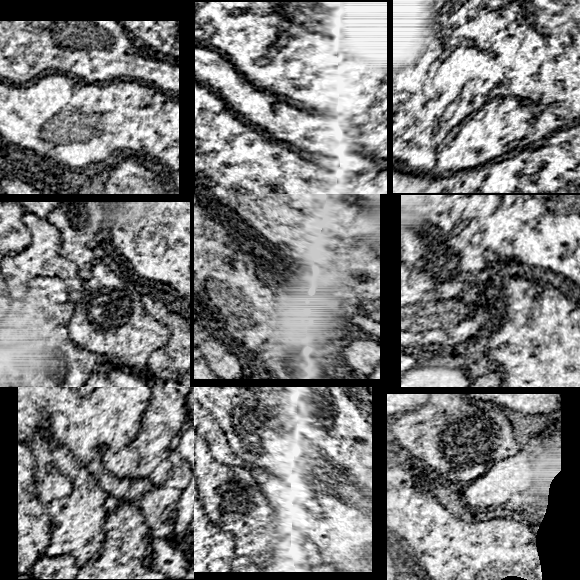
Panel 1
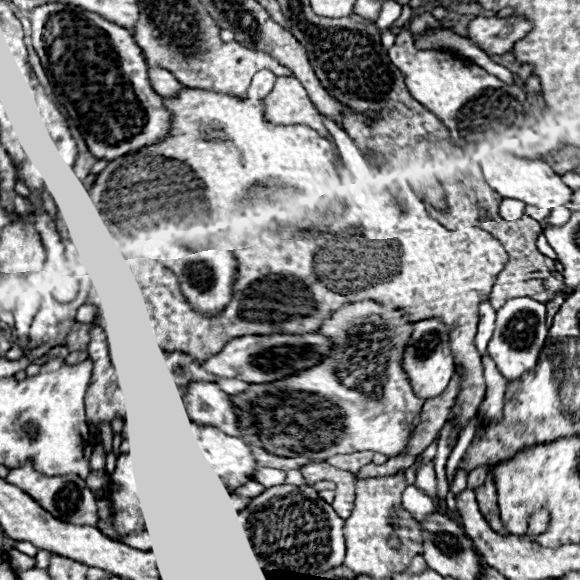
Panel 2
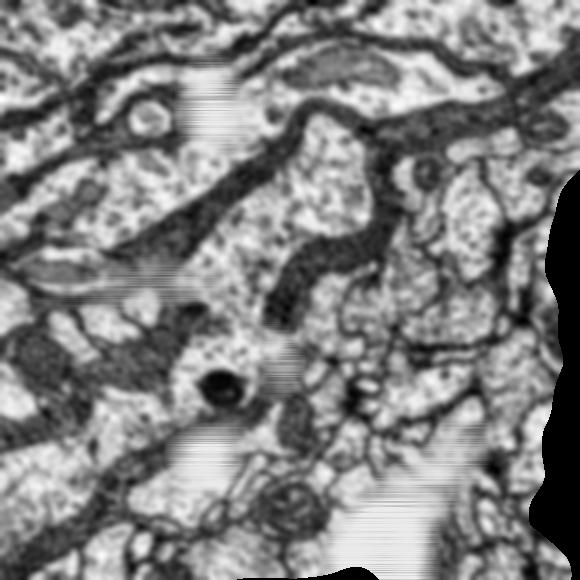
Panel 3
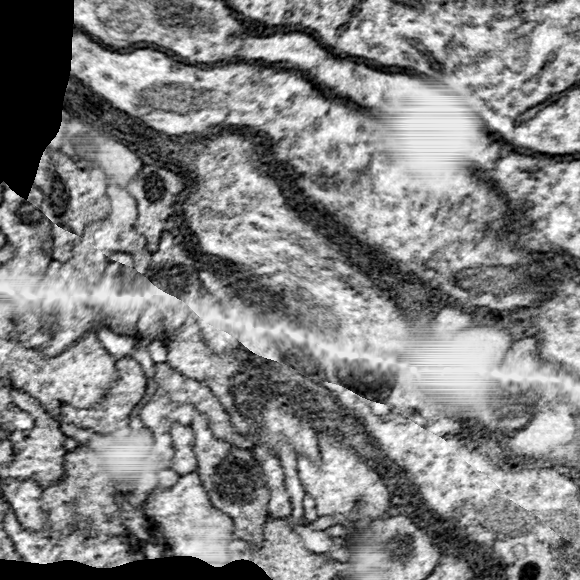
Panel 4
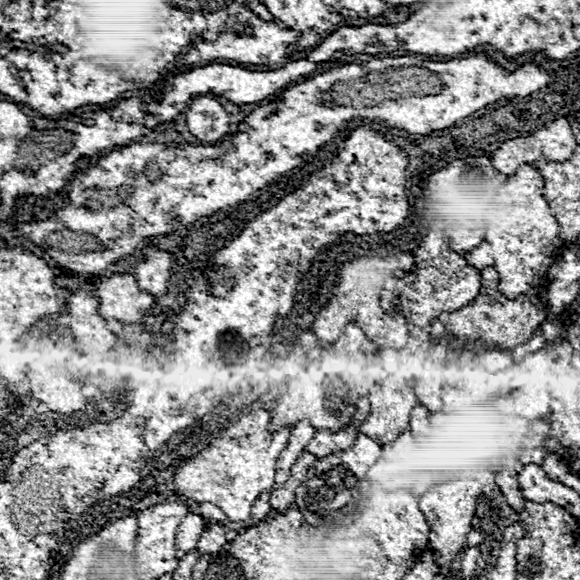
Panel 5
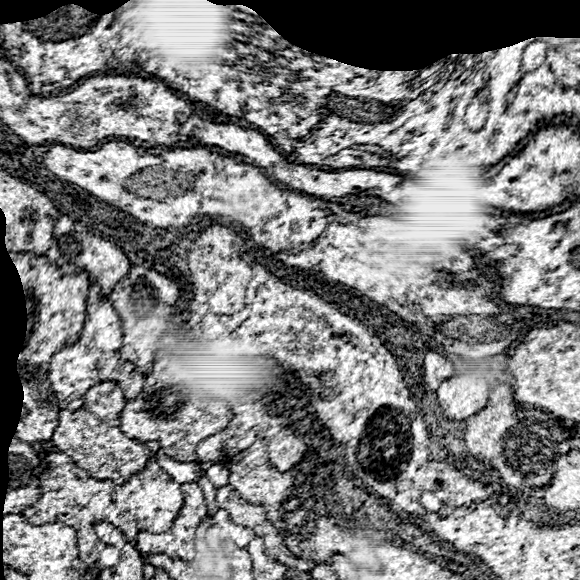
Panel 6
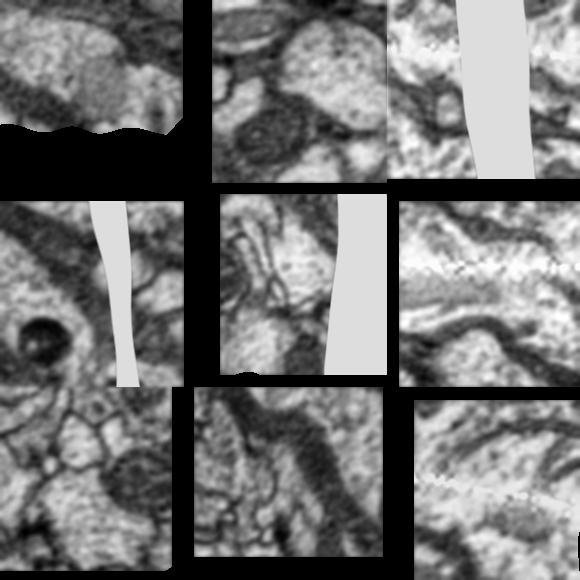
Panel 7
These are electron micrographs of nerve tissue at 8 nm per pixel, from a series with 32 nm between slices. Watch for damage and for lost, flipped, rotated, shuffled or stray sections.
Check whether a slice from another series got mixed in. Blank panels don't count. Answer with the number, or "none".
2

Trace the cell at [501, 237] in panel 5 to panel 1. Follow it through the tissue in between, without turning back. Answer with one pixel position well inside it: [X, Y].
[41, 259]

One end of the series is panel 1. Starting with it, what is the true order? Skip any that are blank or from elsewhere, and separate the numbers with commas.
1, 4, 6, 7, 3, 5

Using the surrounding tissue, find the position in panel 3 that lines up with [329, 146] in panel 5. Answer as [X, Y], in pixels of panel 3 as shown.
[285, 134]

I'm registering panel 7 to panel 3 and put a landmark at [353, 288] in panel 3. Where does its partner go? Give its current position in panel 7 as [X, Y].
[266, 454]

